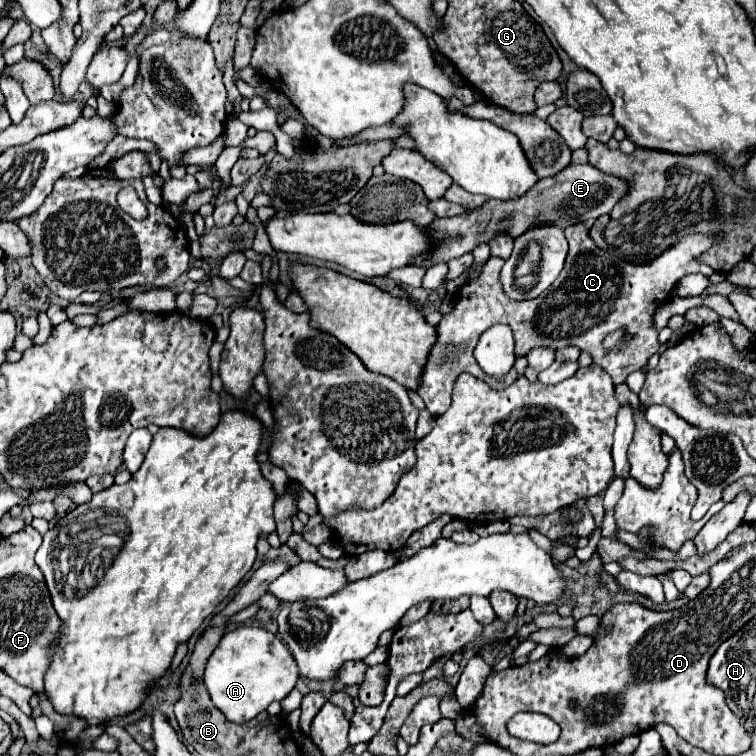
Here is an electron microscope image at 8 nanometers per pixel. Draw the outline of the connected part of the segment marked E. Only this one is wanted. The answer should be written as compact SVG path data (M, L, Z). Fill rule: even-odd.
M570 163L564 171L554 177L540 179L526 195L510 201L486 201L482 207L470 211L468 215L448 217L448 219L434 219L428 227L432 235L432 255L428 259L416 259L414 265L430 267L434 263L448 263L448 259L456 259L464 255L464 251L472 251L478 243L488 243L492 231L508 231L512 237L524 233L528 227L536 223L560 223L560 227L568 227L572 223L598 219L612 211L614 203L628 195L626 179L616 175L608 175L598 167L574 165Z

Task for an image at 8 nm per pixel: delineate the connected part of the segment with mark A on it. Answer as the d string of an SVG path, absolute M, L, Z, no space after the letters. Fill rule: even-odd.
M238 627L228 631L206 665L206 687L212 703L232 723L246 723L266 711L272 701L284 699L296 685L298 665L288 647L262 627Z

